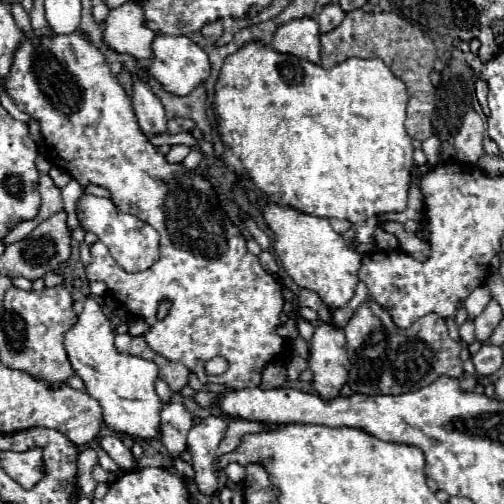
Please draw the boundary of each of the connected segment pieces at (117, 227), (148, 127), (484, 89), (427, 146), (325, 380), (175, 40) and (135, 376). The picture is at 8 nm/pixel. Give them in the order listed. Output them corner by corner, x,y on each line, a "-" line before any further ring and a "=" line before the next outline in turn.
84,194
78,202
78,222
82,230
94,232
100,242
104,242
112,254
112,258
126,270
126,272
144,272
148,270
160,256
158,252
158,242
160,234
146,224
144,220
132,216
132,214
122,214
110,198
96,198
90,194
=
134,80
132,106
138,118
138,126
144,134
164,134
166,132
164,108
160,100
150,92
150,86
142,80
=
478,80
478,82
476,82
476,96
478,96
478,104
480,104
482,114
488,118
488,116
490,116
490,110
488,110
488,104
486,104
486,94
488,94
488,86
486,86
482,80
=
430,136
428,140
424,140
424,142
422,142
422,150
424,150
430,166
440,164
440,150
442,150
442,148
440,148
440,140
438,140
436,136
=
322,324
310,340
312,386
322,400
334,400
348,380
348,356
342,328
=
160,34
152,42
152,52
154,52
154,60
152,60
150,68
146,68
146,72
154,80
158,80
166,92
170,92
174,96
190,94
210,74
210,62
208,62
206,52
196,42
192,42
188,36
=
88,296
84,300
84,310
78,316
74,328
66,334
64,344
72,368
86,384
86,392
100,402
104,410
104,424
120,434
130,434
136,438
156,438
160,432
162,410
162,400
154,390
154,384
158,380
158,366
152,360
116,352
110,320
102,312
102,306
96,298

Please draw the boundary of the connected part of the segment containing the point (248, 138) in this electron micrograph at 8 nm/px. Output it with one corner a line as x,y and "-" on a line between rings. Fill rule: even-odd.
248,42
244,44
238,52
230,54
224,60
224,66
220,70
218,82
214,86
214,110
216,116
220,118
218,122
218,134
222,142
234,152
234,156
242,162
246,168
248,176
260,188
264,194
268,194
272,200
278,204
290,206
298,212
312,214
312,216
324,216
324,218
340,218
340,220
350,220
352,224
362,224
370,216
376,214
386,214
386,212
402,212
406,208
406,198
408,198
408,182
410,182
410,166
412,166
412,138
404,130
404,120
406,120
406,104
408,104
408,92
406,86
400,78
392,74
392,70
376,58
362,60
362,58
348,58
342,64
324,70
318,64
312,64
308,60
296,58
292,54
280,54
272,50
270,46
262,42

